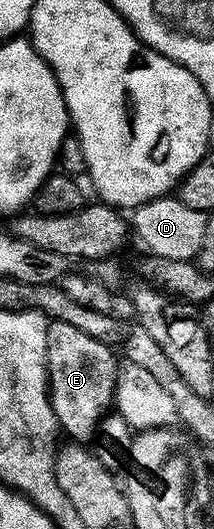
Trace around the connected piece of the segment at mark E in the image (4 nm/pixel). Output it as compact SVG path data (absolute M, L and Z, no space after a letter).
M58 321L52 322L47 329L47 377L49 380L49 398L53 411L59 422L62 434L67 434L68 440L90 444L94 440L99 422L108 414L115 398L115 382L117 360L108 344L93 341L89 333L81 333L81 329L73 329L73 325L65 325Z

